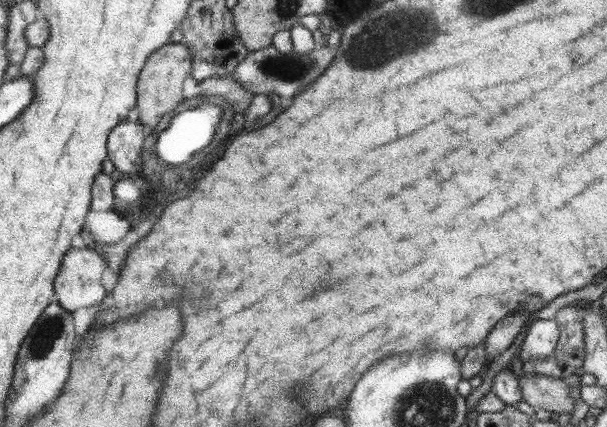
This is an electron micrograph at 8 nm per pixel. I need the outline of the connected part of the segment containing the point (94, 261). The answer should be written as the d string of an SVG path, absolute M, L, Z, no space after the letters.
M87 245L84 249L71 248L68 255L64 256L63 268L55 281L58 302L72 313L80 308L105 304L109 298L107 287L103 283L107 269L108 262L100 249L90 250Z

